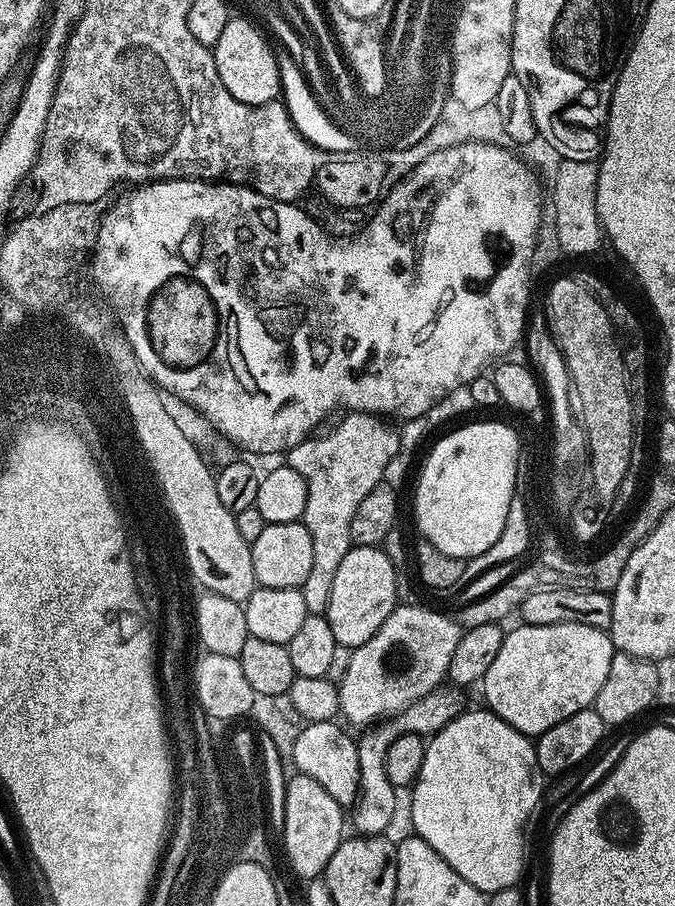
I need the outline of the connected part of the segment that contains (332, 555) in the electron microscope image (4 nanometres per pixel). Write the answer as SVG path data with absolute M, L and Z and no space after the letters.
M348 412L345 420L340 420L325 436L313 434L303 440L298 446L287 449L287 467L298 470L306 482L306 510L302 522L306 530L310 530L310 539L314 545L314 562L310 565L310 574L301 586L302 599L306 601L306 610L309 614L327 613L330 602L330 586L334 586L338 566L342 558L354 547L350 538L350 522L354 522L354 514L358 505L374 486L383 481L383 471L390 460L400 455L400 433L391 428L387 419L381 418L371 412Z

